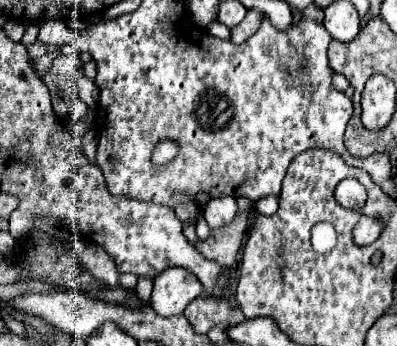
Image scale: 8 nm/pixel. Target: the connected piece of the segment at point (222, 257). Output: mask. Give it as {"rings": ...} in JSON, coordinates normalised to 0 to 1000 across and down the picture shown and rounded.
{"rings":[[[645,587],[630,592],[625,610],[610,610],[599,616],[574,650],[559,650],[539,668],[529,668],[524,691],[499,691],[489,702],[489,714],[529,754],[544,754],[544,760],[559,760],[559,766],[584,766],[594,754],[594,737],[599,737],[599,720],[610,708],[610,691],[615,691],[615,668],[625,656],[625,633],[630,633],[630,616],[645,604]]]}

